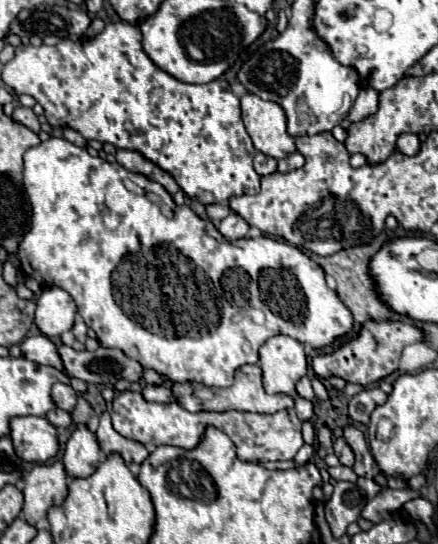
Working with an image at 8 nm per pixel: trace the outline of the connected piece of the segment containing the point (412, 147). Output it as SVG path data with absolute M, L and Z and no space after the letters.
M401 134L397 140L397 148L405 152L407 156L413 156L419 152L419 136L417 134Z

